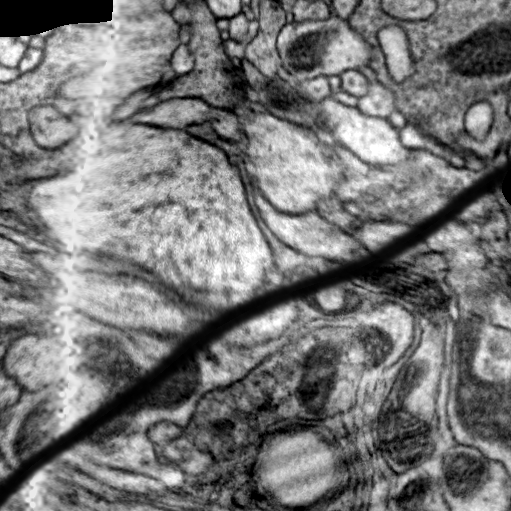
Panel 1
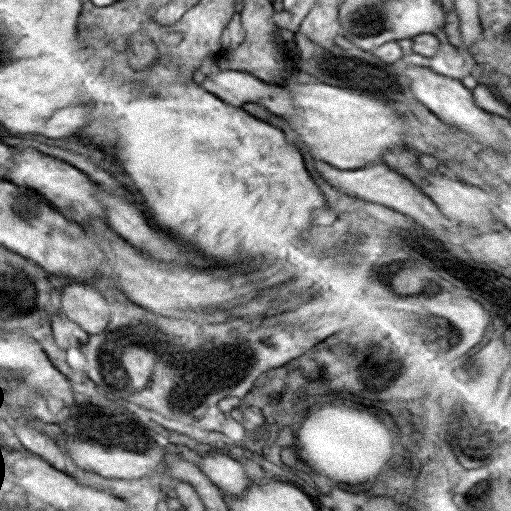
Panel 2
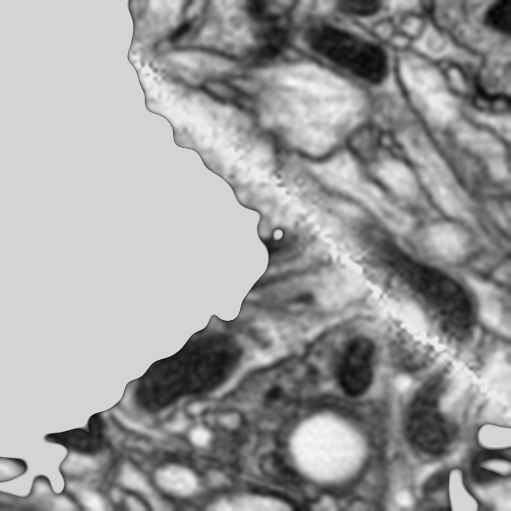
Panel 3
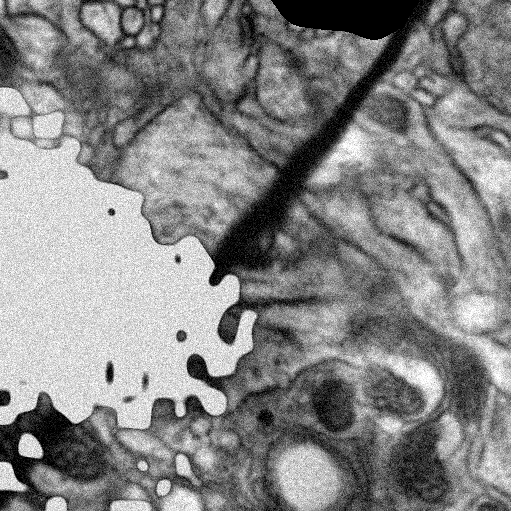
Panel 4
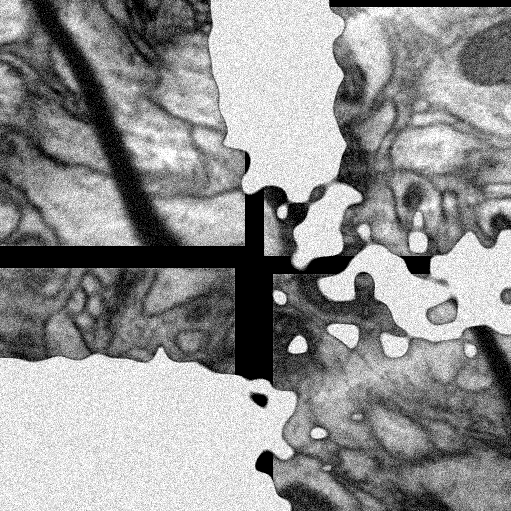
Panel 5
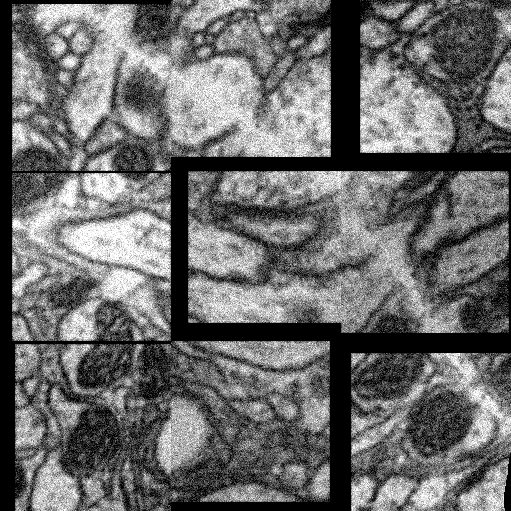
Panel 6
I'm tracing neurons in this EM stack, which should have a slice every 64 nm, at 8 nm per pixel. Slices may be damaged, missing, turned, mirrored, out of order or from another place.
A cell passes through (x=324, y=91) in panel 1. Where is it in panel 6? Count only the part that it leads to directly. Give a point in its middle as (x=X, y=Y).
(x=79, y=43)

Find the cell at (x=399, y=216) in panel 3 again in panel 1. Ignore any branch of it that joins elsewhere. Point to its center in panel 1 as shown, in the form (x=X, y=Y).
(x=312, y=236)

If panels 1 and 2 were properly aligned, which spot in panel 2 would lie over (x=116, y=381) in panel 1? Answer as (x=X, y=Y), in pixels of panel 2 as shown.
(x=158, y=347)

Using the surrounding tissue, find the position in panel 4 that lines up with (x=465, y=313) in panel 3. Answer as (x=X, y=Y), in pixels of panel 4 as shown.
(x=478, y=375)

